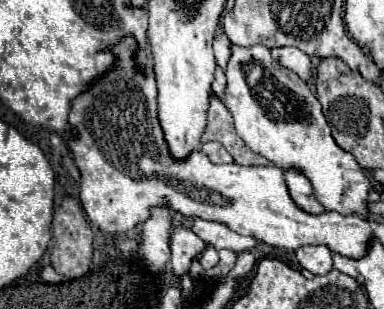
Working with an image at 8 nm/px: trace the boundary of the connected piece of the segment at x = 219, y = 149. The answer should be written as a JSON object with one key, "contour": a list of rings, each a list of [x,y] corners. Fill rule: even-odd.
{"contour":[[[202,144],[202,152],[214,162],[214,164],[230,164],[234,162],[232,156],[226,152],[226,148],[222,144]]]}

